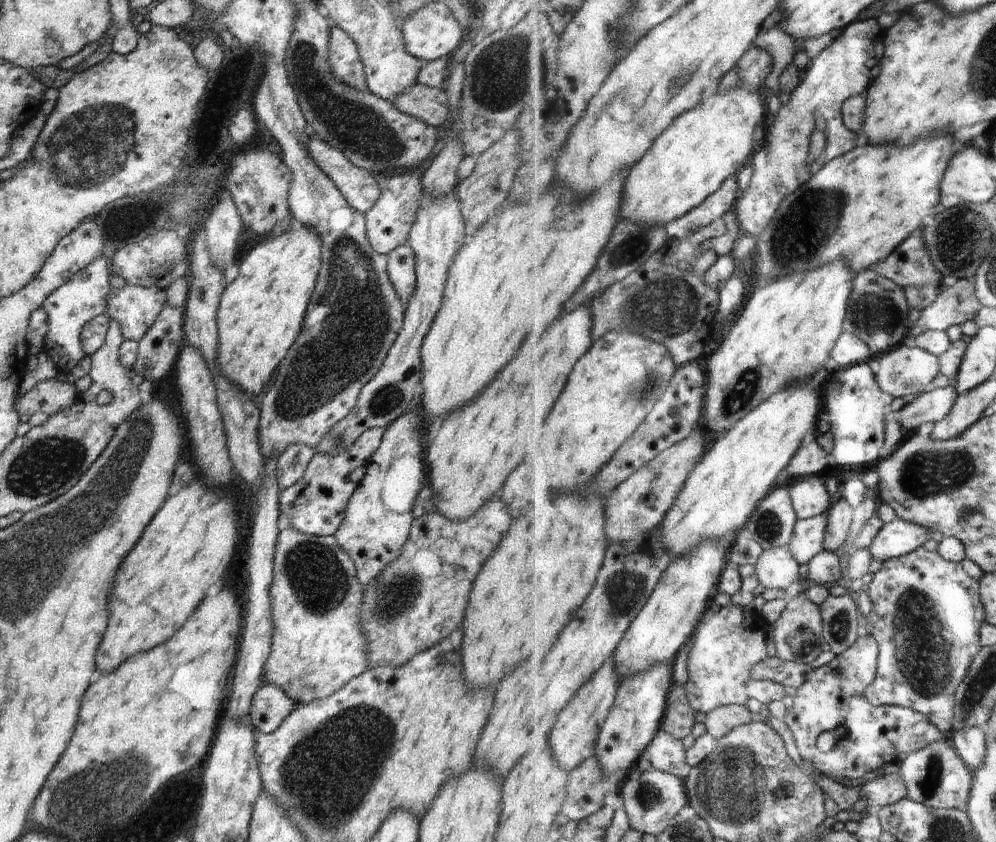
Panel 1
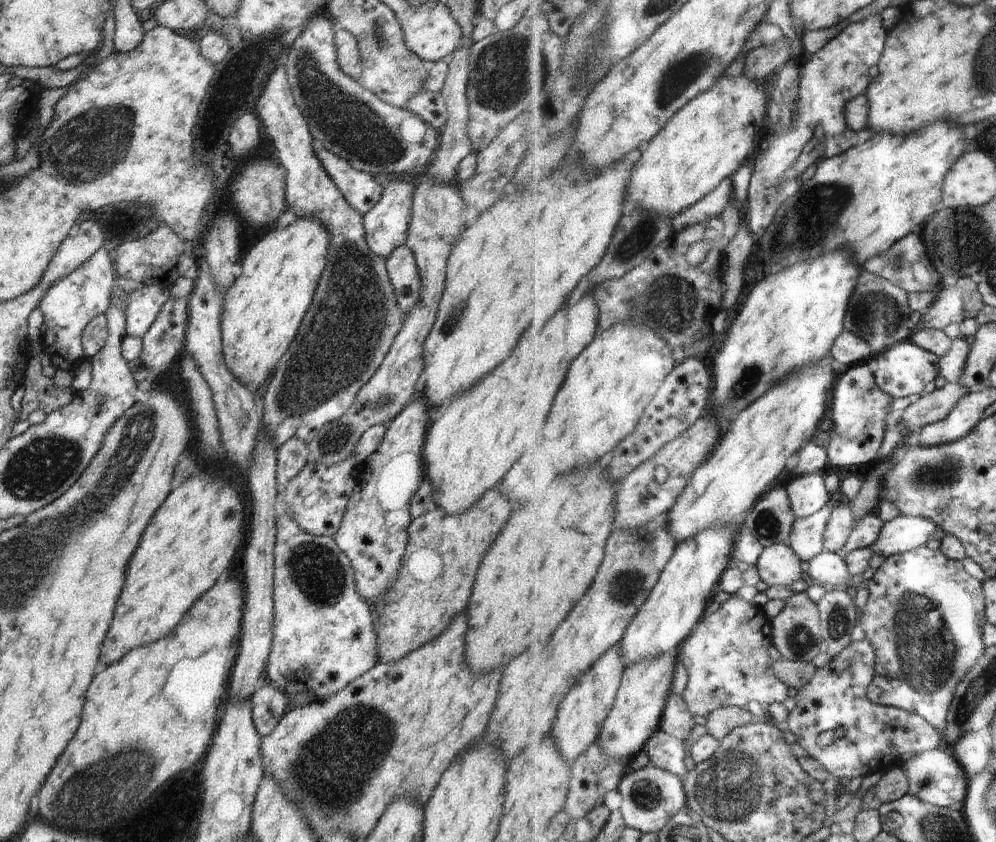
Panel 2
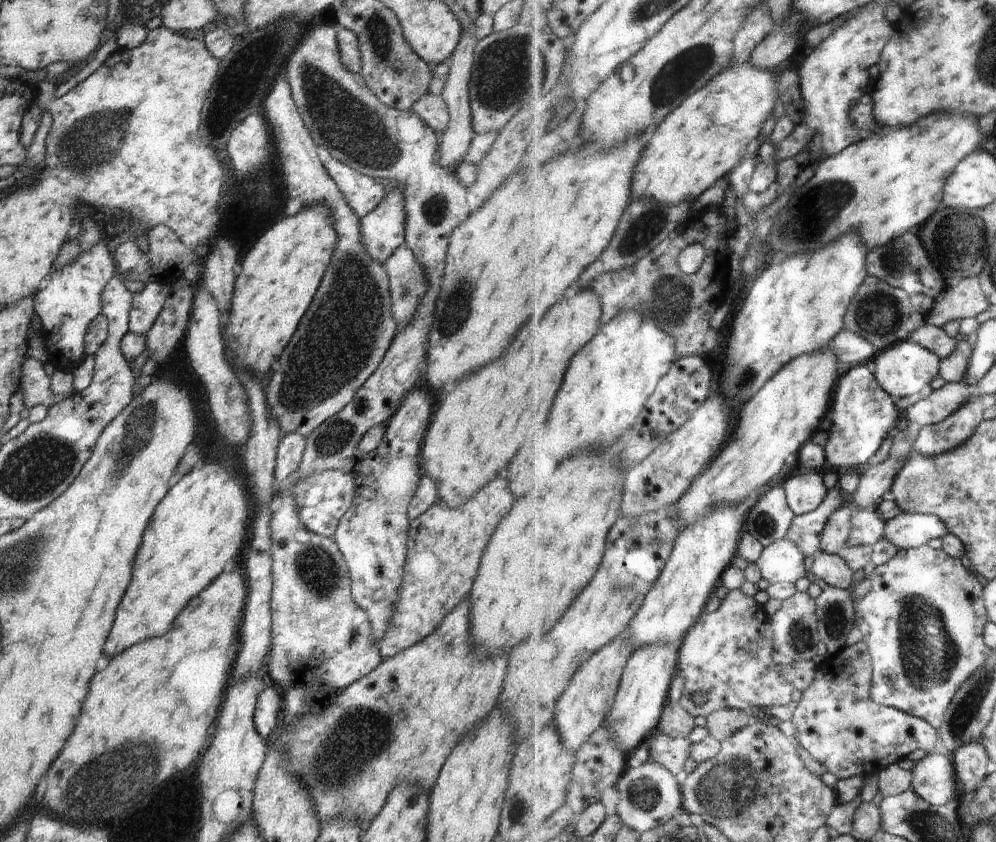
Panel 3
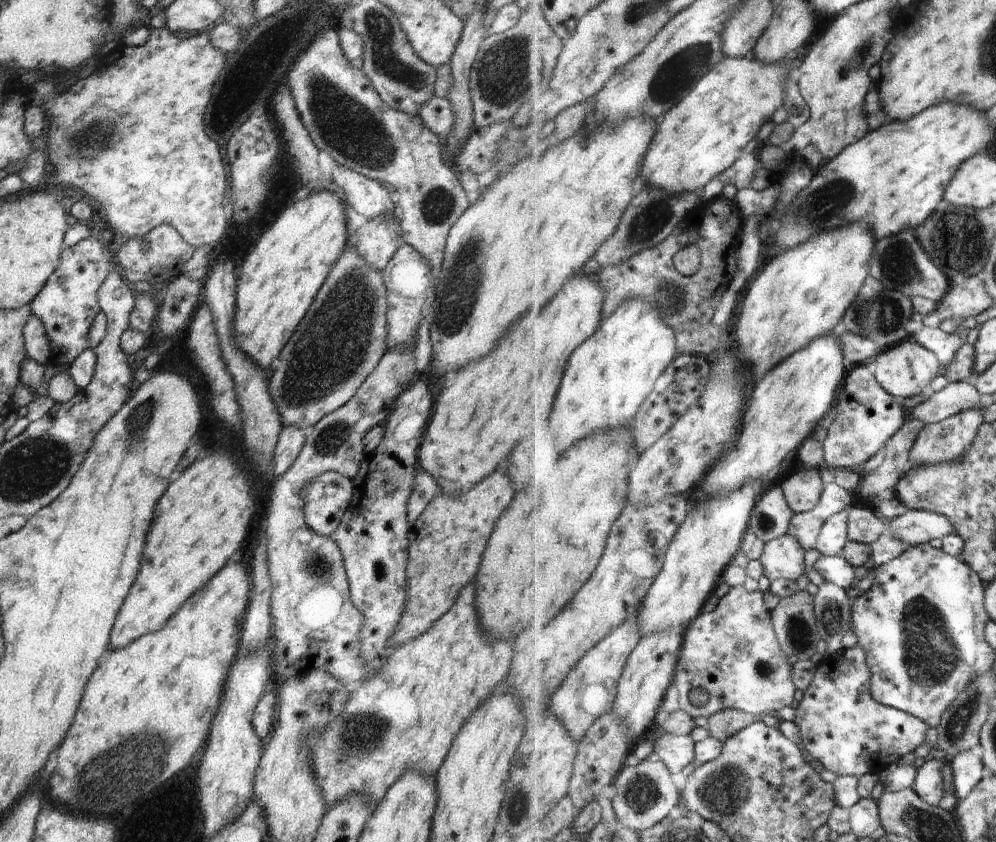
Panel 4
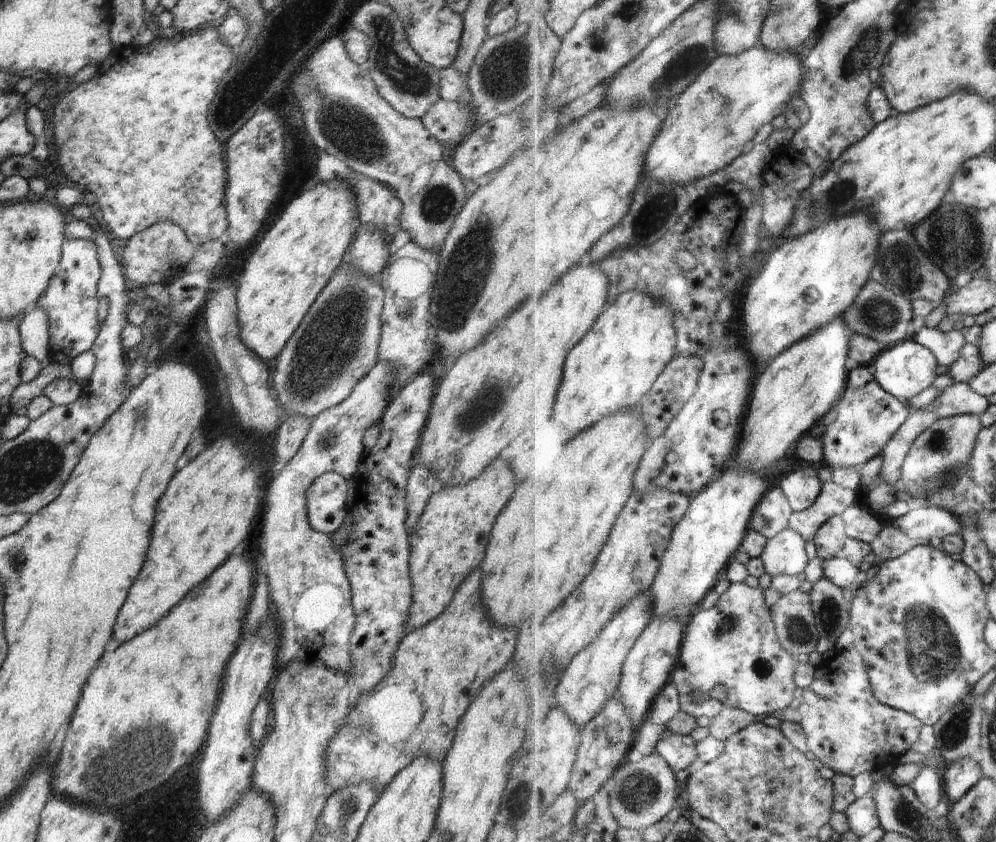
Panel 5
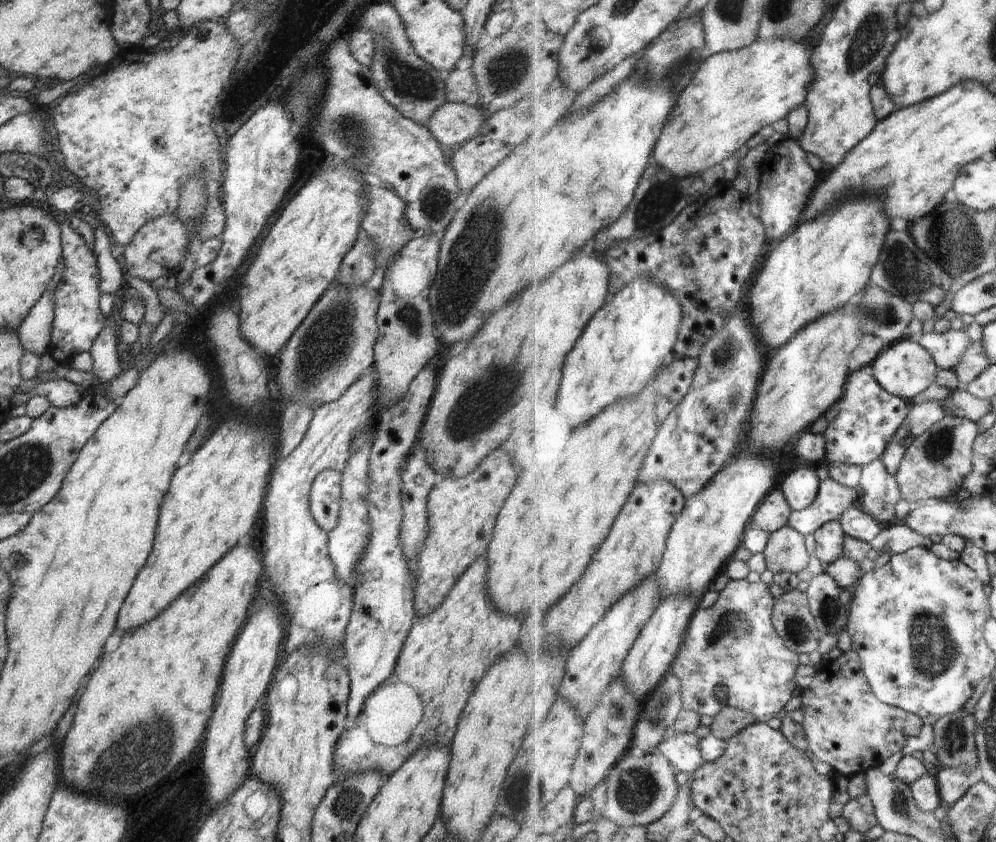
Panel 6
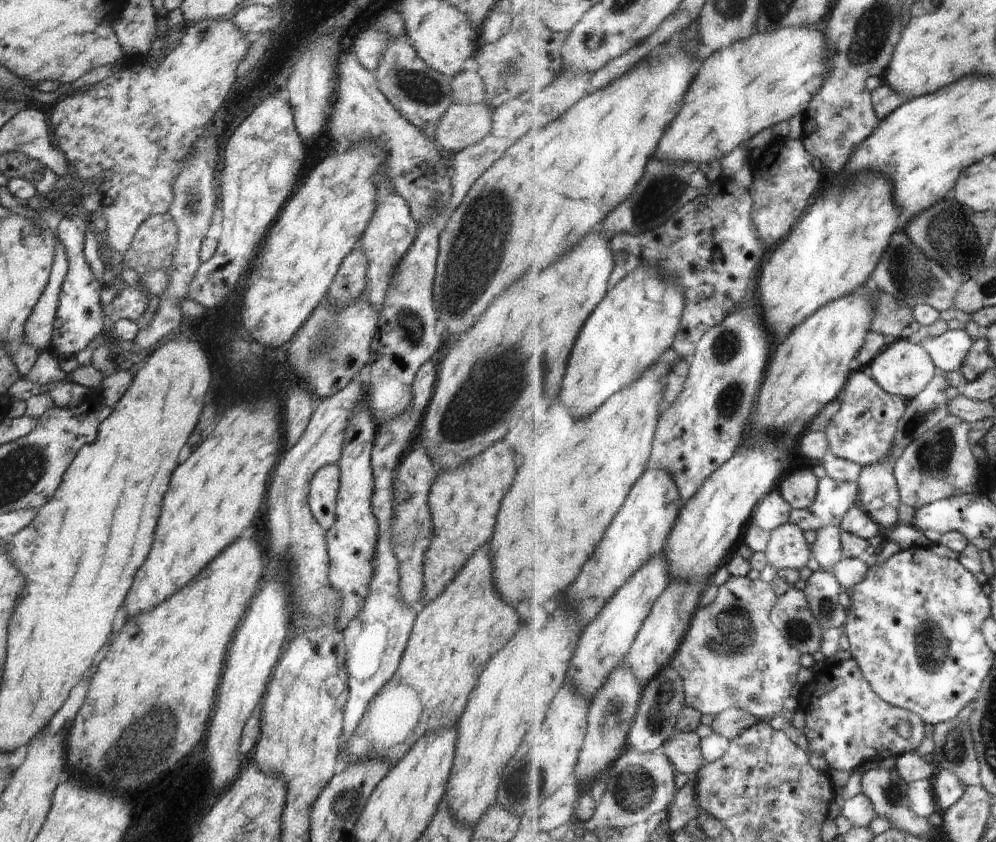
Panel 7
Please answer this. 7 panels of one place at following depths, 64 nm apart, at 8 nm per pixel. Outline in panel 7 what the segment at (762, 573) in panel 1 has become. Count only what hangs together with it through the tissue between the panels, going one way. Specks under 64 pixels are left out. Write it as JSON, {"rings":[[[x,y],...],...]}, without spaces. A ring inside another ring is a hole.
{"rings":[[[784,524],[777,528],[770,538],[766,554],[769,565],[777,571],[793,568],[801,570],[808,566],[814,552],[805,530],[797,524]]]}

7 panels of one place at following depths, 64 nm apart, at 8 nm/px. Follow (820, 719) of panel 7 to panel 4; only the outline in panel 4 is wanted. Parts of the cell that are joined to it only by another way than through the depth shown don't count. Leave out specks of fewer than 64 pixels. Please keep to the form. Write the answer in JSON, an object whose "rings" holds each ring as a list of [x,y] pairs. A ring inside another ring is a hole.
{"rings":[[[856,646],[852,650],[842,650],[834,656],[828,656],[820,664],[822,666],[818,668],[812,686],[806,690],[804,702],[800,704],[796,718],[796,724],[804,732],[806,750],[810,752],[812,759],[821,762],[826,769],[835,772],[837,776],[854,775],[862,778],[865,774],[882,774],[892,765],[897,765],[906,754],[914,752],[916,748],[928,742],[928,724],[924,720],[876,702],[870,684],[872,672],[862,646]]]}

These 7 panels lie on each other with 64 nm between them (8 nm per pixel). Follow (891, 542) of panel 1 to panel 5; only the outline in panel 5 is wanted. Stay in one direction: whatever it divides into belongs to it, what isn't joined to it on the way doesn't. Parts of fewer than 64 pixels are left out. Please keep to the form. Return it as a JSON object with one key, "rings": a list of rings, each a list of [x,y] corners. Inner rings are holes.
{"rings":[[[908,500],[910,510],[903,517],[892,522],[906,530],[912,538],[926,540],[927,543],[934,538],[945,539],[950,535],[962,535],[964,524],[954,512],[948,512],[944,508],[934,506],[926,500]]]}

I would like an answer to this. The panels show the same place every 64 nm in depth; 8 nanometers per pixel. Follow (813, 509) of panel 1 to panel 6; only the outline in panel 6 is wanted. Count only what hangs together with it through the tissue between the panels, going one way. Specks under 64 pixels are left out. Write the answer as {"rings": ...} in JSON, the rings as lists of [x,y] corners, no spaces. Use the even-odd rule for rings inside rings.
{"rings":[[[810,464],[782,478],[780,487],[785,492],[795,511],[811,507],[819,498],[822,481],[816,473],[817,466]]]}

